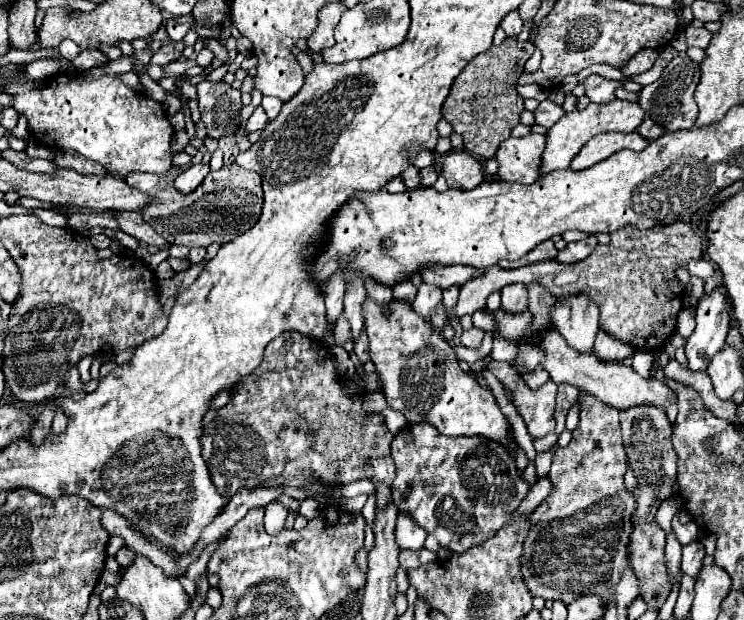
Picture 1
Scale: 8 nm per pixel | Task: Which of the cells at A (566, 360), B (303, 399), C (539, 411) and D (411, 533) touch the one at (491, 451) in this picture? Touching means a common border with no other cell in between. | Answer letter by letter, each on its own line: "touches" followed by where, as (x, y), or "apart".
A: apart
B: touches (393, 459)
C: apart
D: touches (414, 520)

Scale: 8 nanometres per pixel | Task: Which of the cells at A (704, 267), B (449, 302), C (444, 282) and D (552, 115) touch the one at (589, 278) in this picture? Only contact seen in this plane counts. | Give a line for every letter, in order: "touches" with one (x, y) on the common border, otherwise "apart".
A: touches (693, 259)
B: touches (457, 300)
C: touches (470, 280)
D: apart

